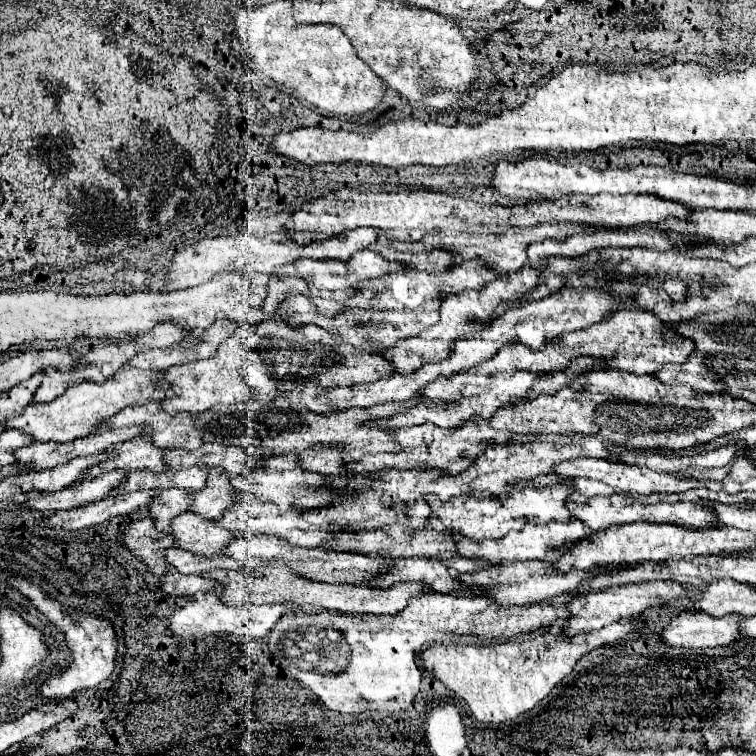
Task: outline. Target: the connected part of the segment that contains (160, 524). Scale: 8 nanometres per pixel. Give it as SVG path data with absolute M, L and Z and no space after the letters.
M158 490L148 504L148 512L150 518L154 518L156 530L166 532L170 528L170 522L178 514L186 512L186 502L190 502L190 496L192 494L184 490Z

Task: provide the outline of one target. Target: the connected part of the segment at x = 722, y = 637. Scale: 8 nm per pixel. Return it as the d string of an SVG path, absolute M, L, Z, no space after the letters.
M688 610L664 626L658 642L686 649L726 646L738 638L740 620L738 614L730 614L730 618L710 618L708 614L690 614Z

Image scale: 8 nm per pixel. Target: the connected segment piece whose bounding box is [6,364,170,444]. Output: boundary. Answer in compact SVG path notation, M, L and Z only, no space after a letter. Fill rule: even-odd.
M124 364L112 380L106 380L102 384L96 382L84 382L68 388L62 396L58 396L50 404L28 404L24 414L14 416L6 422L6 428L16 428L24 434L28 434L34 442L72 442L76 438L84 438L94 430L94 426L116 412L124 410L132 404L144 404L148 400L162 400L168 398L170 388L166 382L162 382L162 372L156 370L140 370ZM160 382L160 384L154 384Z

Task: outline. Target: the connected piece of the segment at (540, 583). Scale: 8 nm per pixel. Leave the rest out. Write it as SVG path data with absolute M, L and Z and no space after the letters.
M514 562L514 566L502 566L502 568L482 568L472 574L460 574L458 580L470 588L484 588L482 596L488 596L498 606L522 606L530 602L540 602L544 598L560 598L566 594L566 590L574 590L578 582L592 578L594 574L602 570L590 570L590 574L582 574L582 570L570 570L570 574L546 574L546 566L550 562Z

